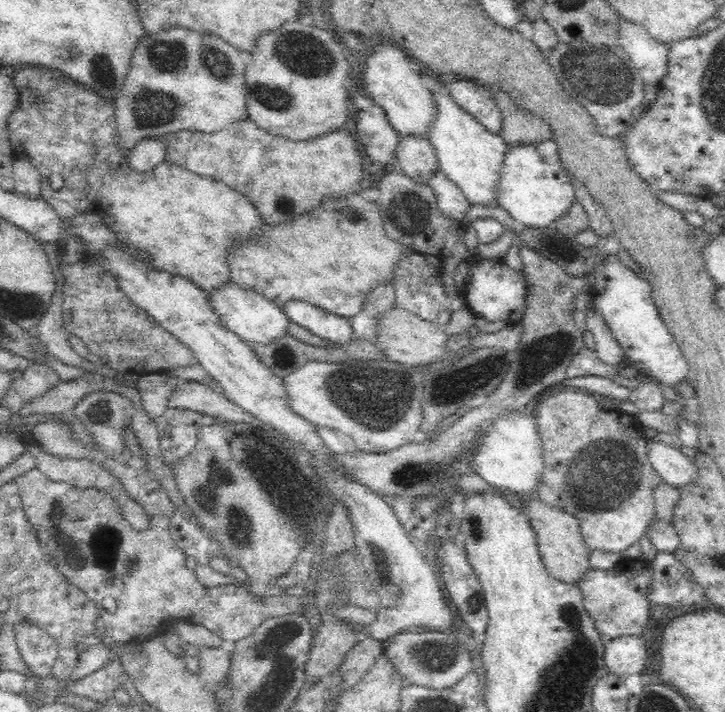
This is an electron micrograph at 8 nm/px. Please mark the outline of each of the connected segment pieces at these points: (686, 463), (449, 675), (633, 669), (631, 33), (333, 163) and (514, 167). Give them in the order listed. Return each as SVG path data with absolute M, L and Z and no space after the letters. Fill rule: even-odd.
M648 440L648 460L660 474L660 478L674 488L682 488L686 484L696 484L700 474L692 458L684 456L678 446L662 444L660 440Z
M404 630L394 634L386 642L386 656L402 680L410 686L424 686L428 690L448 690L472 672L472 658L466 642L444 632Z
M620 636L606 644L604 656L610 674L626 680L628 676L642 676L648 660L648 648L640 636Z
M618 18L620 28L620 50L630 56L640 72L644 84L658 86L668 72L668 52L670 44L654 40L642 24L634 24L626 18Z
M248 118L224 128L222 132L168 132L154 138L160 140L166 148L164 162L178 164L198 176L212 178L240 194L246 194L256 210L270 224L290 224L296 220L296 216L320 206L320 202L330 196L336 196L336 200L344 200L352 194L366 194L360 186L360 182L364 180L360 148L356 146L352 134L346 130L328 132L328 136L316 136L316 140L288 140L270 134L266 128Z
M540 140L540 144L508 146L498 186L500 208L510 212L510 216L522 228L552 228L576 204L572 200L576 196L572 178L566 172L566 166L558 152L558 144L554 140Z

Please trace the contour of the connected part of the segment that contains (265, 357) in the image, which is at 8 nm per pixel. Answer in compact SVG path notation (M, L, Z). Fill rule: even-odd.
M286 336L282 340L276 340L272 344L250 344L250 348L256 352L258 360L268 366L274 374L278 374L278 378L296 372L298 368L302 368L308 360L320 360L320 362L346 362L346 360L390 360L388 356L384 356L380 352L380 348L374 342L366 342L366 340L352 340L348 344L340 344L340 348L318 348L318 346L310 346L304 344L300 340L294 340L292 336Z

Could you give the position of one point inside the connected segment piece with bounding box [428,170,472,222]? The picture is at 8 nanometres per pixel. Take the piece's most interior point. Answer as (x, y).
(451, 201)

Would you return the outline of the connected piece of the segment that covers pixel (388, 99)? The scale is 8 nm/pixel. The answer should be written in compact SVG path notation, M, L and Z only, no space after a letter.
M376 46L374 52L368 50L368 64L364 70L364 86L370 94L370 98L374 98L372 102L376 106L380 106L390 124L398 130L398 134L402 136L420 136L428 140L428 128L436 118L436 102L434 102L434 94L422 84L422 78L416 70L410 68L410 62L406 60L406 56L392 48L392 46Z

